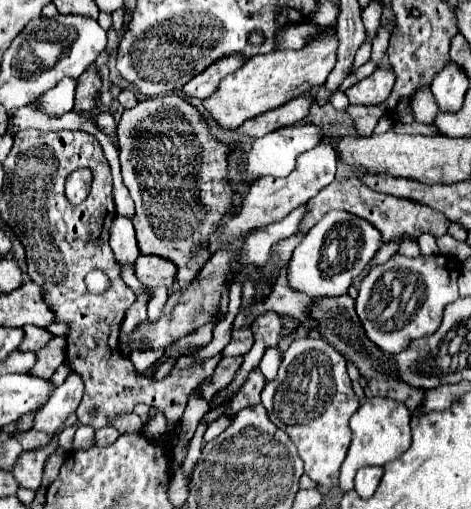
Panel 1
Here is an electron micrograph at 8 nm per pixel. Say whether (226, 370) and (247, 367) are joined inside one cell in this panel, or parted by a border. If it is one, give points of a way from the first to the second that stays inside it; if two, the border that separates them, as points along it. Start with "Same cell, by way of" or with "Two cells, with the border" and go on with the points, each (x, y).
Two cells, with the border (211, 403), (224, 388), (227, 388), (234, 381), (245, 356)

